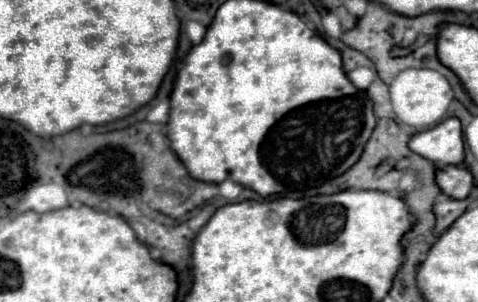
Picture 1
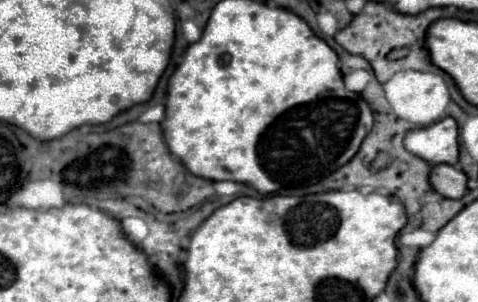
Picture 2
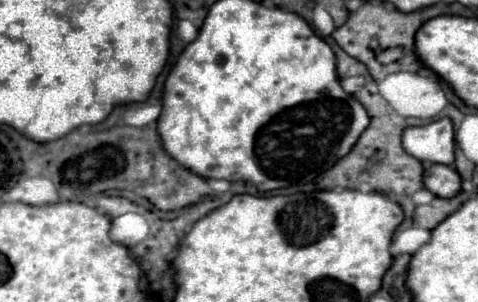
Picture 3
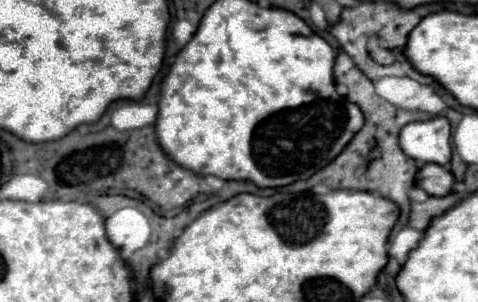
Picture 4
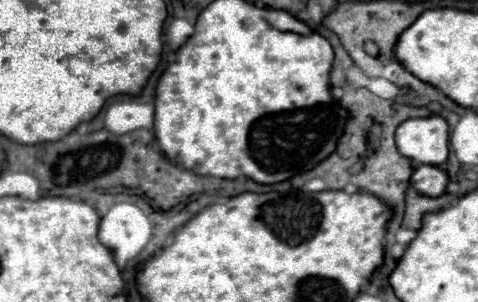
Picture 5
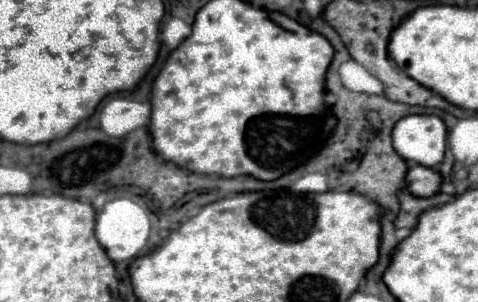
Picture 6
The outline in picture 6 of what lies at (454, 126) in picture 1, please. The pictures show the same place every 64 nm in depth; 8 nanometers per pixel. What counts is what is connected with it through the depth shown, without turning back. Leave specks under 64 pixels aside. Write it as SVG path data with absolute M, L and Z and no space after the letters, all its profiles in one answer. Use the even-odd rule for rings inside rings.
M414 114L396 122L392 130L394 150L406 160L436 168L446 152L446 124L432 114Z

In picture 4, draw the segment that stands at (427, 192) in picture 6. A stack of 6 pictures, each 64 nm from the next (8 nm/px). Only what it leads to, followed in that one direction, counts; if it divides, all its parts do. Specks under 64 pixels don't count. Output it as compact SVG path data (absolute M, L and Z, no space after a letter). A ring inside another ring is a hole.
M424 164L416 176L416 184L430 196L446 196L454 188L454 176L440 164Z

